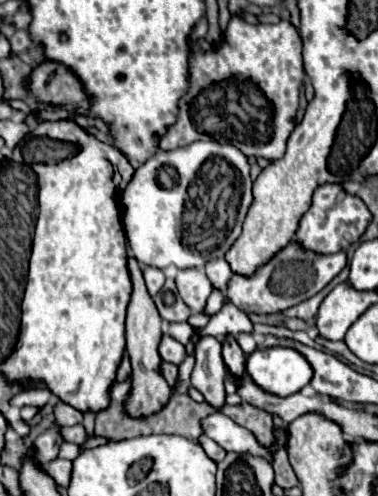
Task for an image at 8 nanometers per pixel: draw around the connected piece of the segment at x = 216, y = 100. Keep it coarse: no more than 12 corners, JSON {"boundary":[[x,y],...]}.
{"boundary":[[232,17],[190,53],[158,139],[280,159],[304,81],[290,21]]}

